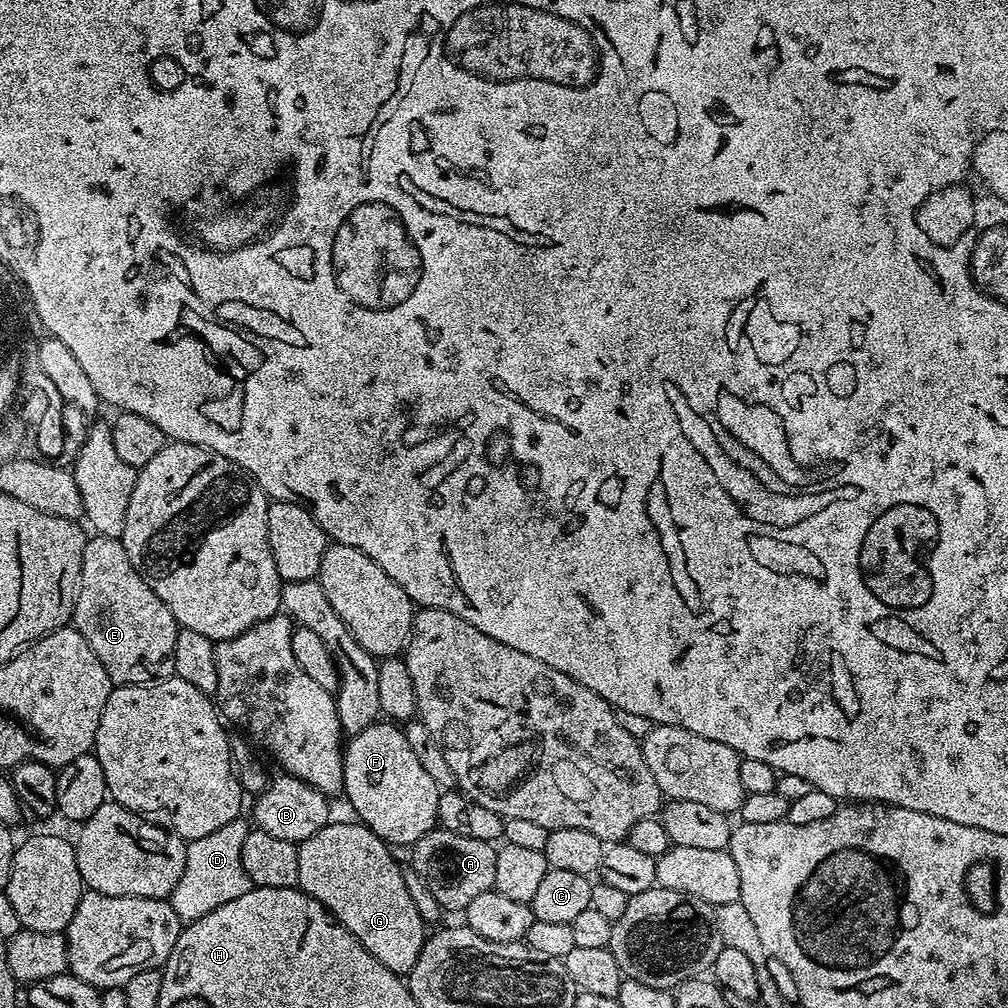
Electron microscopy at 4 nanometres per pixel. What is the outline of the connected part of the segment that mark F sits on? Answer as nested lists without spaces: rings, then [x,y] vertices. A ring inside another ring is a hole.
[[[377,722],[347,741],[343,795],[348,796],[349,806],[356,811],[355,819],[378,834],[385,844],[411,846],[437,827],[441,791],[418,762],[417,755],[404,737],[403,727],[392,722]]]

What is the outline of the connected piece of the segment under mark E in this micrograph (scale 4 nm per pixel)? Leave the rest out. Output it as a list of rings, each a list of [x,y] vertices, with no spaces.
[[[93,535],[86,542],[71,623],[82,634],[82,638],[86,638],[90,650],[94,650],[98,662],[102,662],[113,685],[150,684],[169,679],[174,673],[174,642],[178,631],[174,614],[166,610],[162,598],[158,598],[158,594],[154,594],[151,586],[140,577],[138,570],[134,570],[119,540]]]

